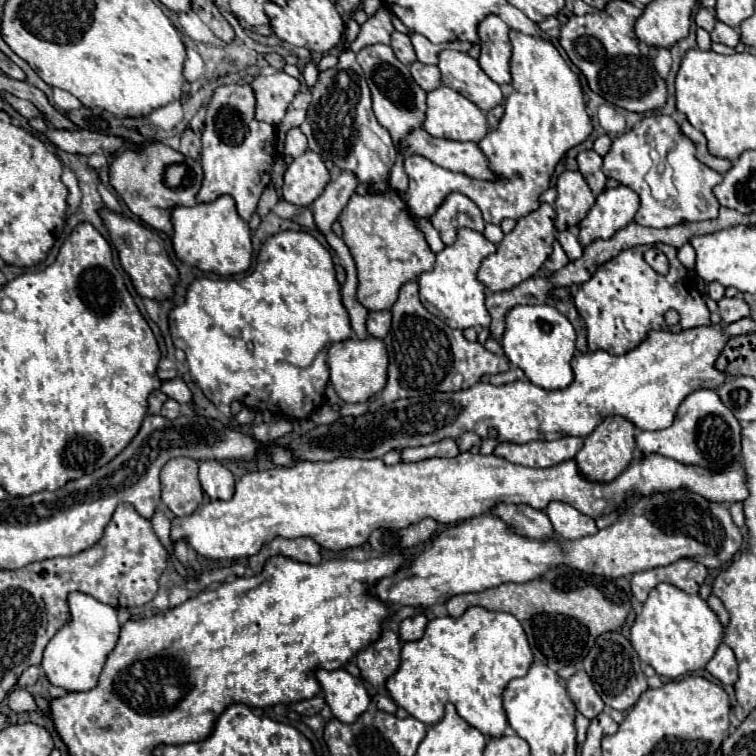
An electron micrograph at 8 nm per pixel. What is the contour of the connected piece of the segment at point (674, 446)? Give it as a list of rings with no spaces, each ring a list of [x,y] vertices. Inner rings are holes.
[[[699,389],[687,395],[685,401],[679,405],[671,427],[661,431],[639,429],[635,439],[641,453],[657,453],[657,455],[675,459],[683,465],[723,469],[733,459],[741,457],[741,427],[713,389]]]

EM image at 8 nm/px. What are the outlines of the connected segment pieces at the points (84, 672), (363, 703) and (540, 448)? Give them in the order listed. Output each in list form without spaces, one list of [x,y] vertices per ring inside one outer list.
[[[73,591],[69,601],[69,621],[49,641],[41,667],[47,679],[67,691],[89,691],[97,685],[99,673],[107,655],[113,651],[119,639],[119,609],[97,601],[87,593]]]
[[[319,669],[315,677],[321,685],[327,705],[331,707],[331,713],[343,723],[353,723],[371,703],[371,697],[363,687],[363,681],[359,677],[353,677],[345,669]]]
[[[561,437],[555,441],[531,441],[531,443],[499,443],[495,455],[505,457],[511,463],[527,467],[553,467],[567,459],[573,459],[583,447],[581,437]]]

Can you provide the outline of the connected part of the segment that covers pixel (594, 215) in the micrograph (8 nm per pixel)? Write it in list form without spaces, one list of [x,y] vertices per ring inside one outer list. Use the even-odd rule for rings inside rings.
[[[629,187],[603,189],[595,197],[587,217],[579,223],[579,243],[589,245],[597,239],[609,239],[615,231],[633,221],[639,209],[639,195]]]

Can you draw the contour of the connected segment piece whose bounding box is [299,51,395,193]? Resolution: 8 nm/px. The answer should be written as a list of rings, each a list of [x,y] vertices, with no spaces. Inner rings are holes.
[[[343,51],[333,69],[319,71],[317,83],[309,87],[311,105],[301,123],[301,131],[309,139],[309,149],[319,153],[323,161],[333,161],[339,171],[353,173],[369,191],[383,193],[389,189],[389,173],[395,163],[395,145],[391,135],[371,111],[371,93],[363,77],[363,69],[355,61],[353,51]]]

